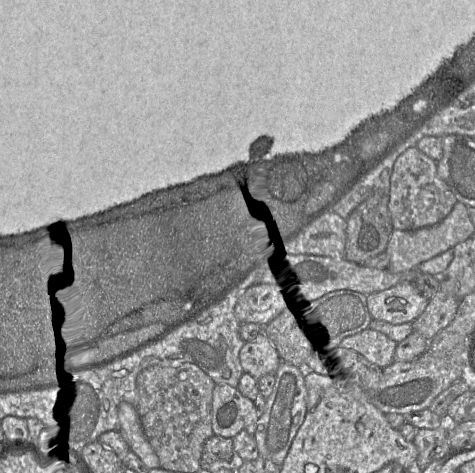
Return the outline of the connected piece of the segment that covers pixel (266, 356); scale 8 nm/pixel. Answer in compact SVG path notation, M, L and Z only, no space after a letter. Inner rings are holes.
M264 331L244 343L239 360L243 371L257 380L267 374L275 374L282 362L276 347Z

